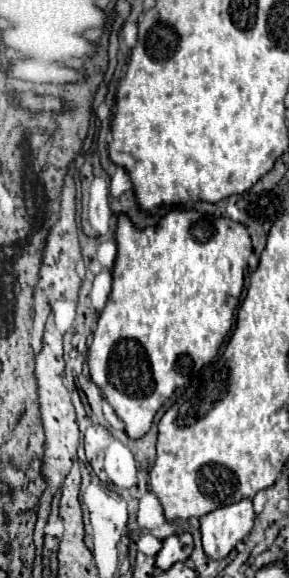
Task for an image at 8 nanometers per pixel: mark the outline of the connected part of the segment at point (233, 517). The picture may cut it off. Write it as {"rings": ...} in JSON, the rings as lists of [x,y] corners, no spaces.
{"rings":[[[248,498],[224,508],[216,508],[202,516],[200,532],[206,556],[212,560],[226,558],[234,546],[252,530],[254,518],[252,500]]]}

